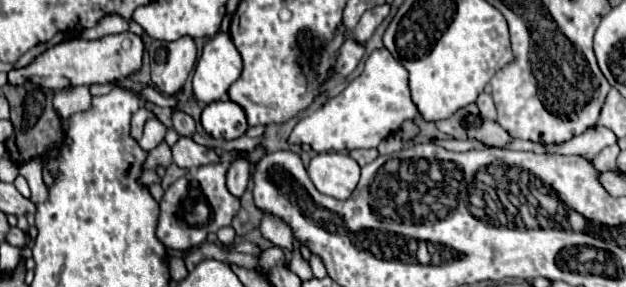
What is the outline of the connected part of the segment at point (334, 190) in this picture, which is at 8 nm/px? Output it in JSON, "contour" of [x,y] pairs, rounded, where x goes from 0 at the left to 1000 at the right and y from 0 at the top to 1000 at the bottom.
{"contour":[[[510,533],[490,589],[500,645],[526,686],[558,693],[577,610],[577,582],[551,533]]]}

